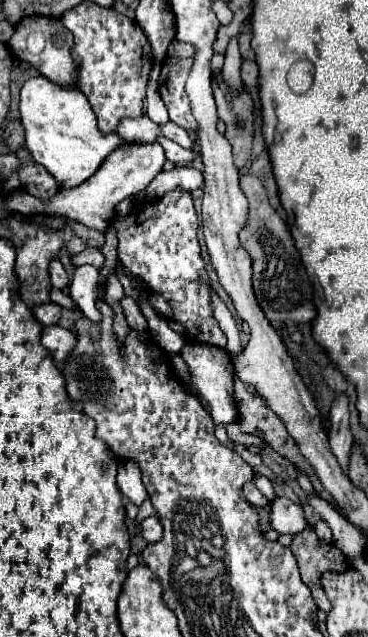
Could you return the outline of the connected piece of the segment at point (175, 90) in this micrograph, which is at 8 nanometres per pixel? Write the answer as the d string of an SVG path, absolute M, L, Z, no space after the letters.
M170 60L168 62L168 73L160 74L159 93L168 108L170 120L186 130L196 128L196 120L190 112L190 100L184 90L188 72L192 68L192 60Z

